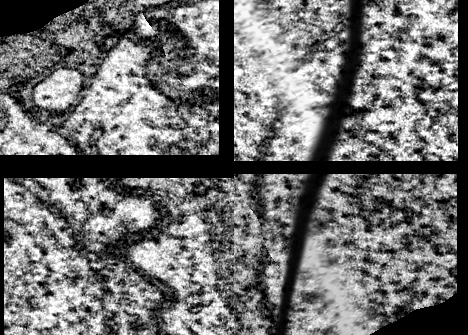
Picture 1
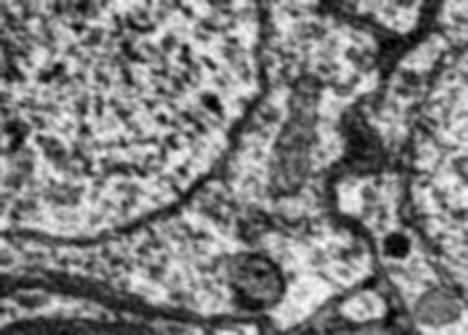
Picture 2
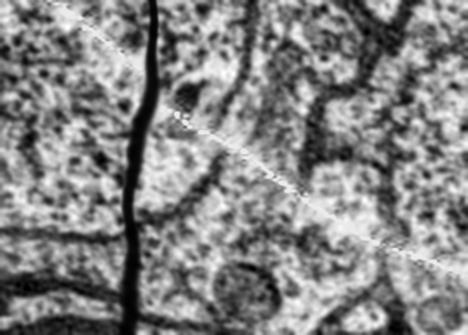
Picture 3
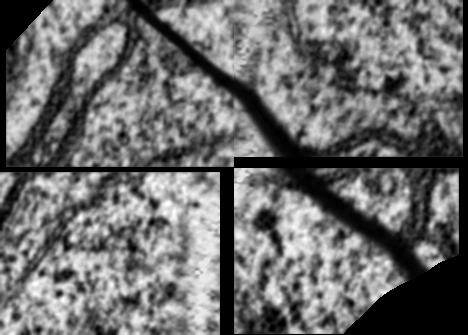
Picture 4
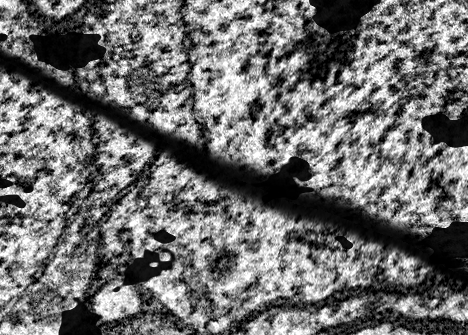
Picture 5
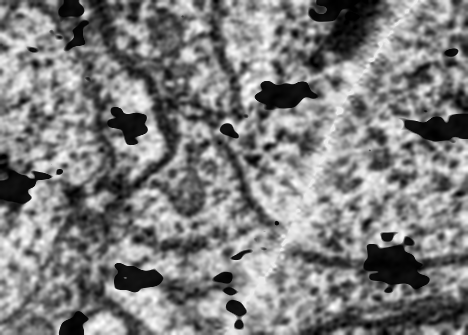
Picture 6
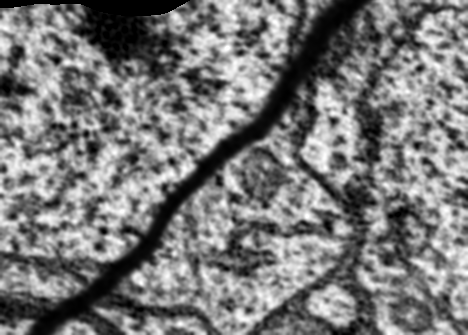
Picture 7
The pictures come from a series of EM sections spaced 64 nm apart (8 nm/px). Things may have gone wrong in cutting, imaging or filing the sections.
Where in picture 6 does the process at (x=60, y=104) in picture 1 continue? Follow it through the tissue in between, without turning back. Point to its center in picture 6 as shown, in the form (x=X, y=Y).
(x=97, y=333)

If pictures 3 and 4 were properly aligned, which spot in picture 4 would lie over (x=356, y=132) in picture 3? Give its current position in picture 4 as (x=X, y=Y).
(x=327, y=102)

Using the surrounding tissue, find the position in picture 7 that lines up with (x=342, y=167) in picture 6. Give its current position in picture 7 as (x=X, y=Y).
(x=125, y=155)

